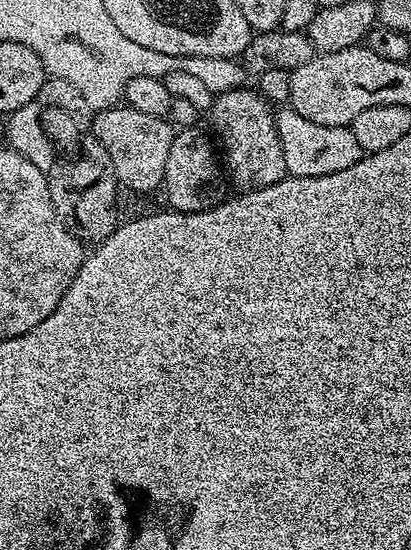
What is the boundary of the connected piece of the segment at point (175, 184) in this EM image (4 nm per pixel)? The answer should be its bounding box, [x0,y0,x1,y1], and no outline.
[162,127,225,214]

